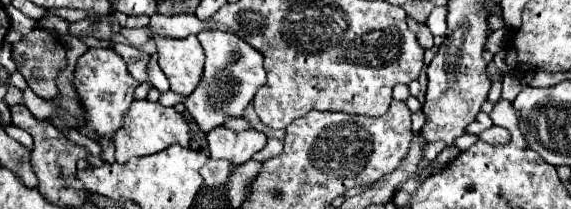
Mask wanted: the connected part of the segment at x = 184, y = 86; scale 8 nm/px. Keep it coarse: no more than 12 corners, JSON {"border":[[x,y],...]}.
{"border":[[195,35],[155,37],[171,91],[189,95],[203,73]]}

